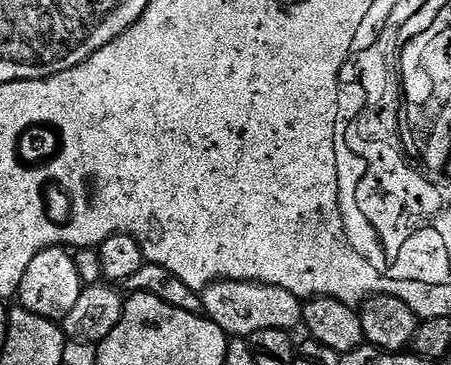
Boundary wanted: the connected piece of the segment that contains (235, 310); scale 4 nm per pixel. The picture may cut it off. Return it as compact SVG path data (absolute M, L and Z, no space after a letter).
M214 281L202 293L202 305L204 301L203 312L222 331L236 339L247 339L253 337L258 331L267 329L287 329L295 330L295 325L299 326L304 320L304 305L301 298L295 297L290 291L282 287L273 285L262 285L258 281Z

